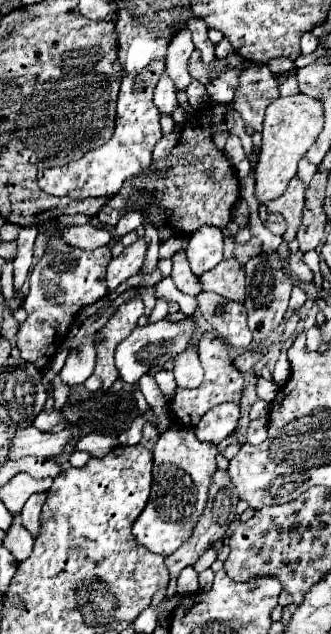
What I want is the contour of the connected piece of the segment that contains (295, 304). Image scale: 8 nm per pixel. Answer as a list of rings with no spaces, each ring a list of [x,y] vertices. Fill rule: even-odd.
[[[294,286],[292,296],[290,296],[290,308],[288,308],[288,314],[292,314],[294,310],[298,310],[306,300],[308,300],[306,290],[304,290],[304,288],[300,288],[300,286]]]

